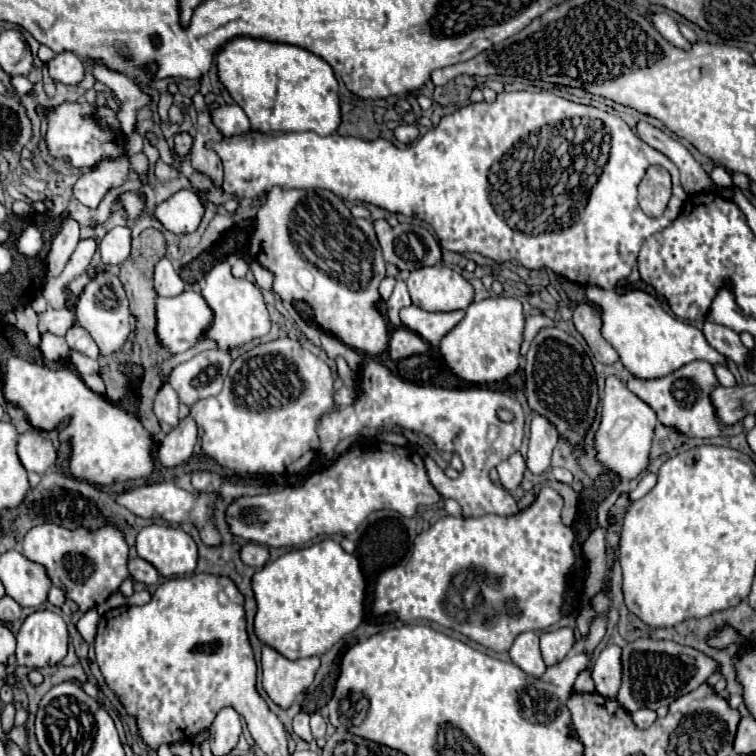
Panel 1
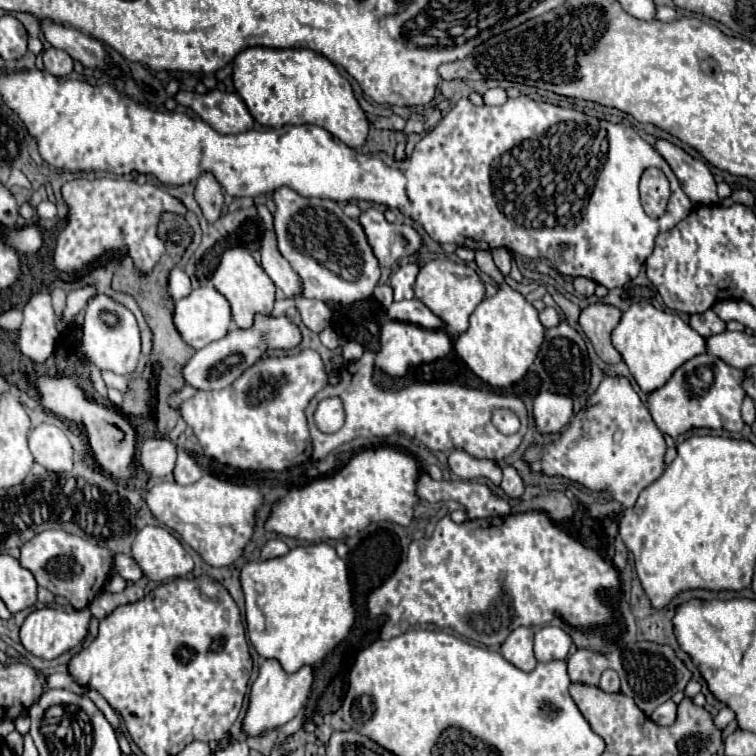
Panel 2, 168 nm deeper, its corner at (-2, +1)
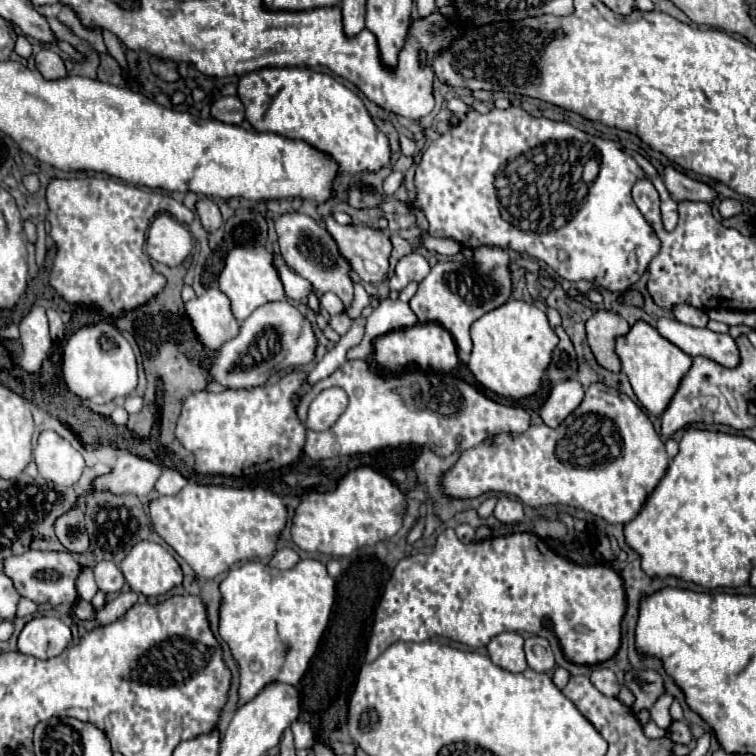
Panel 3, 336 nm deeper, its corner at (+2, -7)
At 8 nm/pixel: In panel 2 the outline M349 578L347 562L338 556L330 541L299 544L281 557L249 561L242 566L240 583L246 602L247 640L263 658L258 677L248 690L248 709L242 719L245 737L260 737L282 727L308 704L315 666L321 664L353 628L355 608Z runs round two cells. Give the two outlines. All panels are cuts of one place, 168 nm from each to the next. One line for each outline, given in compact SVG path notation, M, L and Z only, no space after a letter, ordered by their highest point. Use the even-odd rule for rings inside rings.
M327 542L304 543L291 549L286 555L272 559L249 561L240 571L241 589L246 607L245 626L247 640L263 660L278 661L286 673L295 673L306 665L315 668L332 652L354 624L354 607L349 583L347 562Z
M263 660L259 666L258 677L248 690L248 709L242 719L242 731L245 737L260 737L272 730L282 727L294 719L296 715L308 704L309 694L313 687L314 668L306 665L295 673L286 673L278 661Z

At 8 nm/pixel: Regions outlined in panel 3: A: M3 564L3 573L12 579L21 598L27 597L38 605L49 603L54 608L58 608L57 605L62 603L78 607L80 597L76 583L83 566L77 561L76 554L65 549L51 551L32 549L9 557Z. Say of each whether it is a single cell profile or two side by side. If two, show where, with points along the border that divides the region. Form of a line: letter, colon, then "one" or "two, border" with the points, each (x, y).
A: one

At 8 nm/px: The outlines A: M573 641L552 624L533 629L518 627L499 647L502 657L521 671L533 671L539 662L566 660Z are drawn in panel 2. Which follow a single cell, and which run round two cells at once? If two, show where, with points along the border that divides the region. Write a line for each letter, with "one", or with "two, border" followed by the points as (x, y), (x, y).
A: two, border (535, 629), (532, 647), (533, 655), (539, 661)

